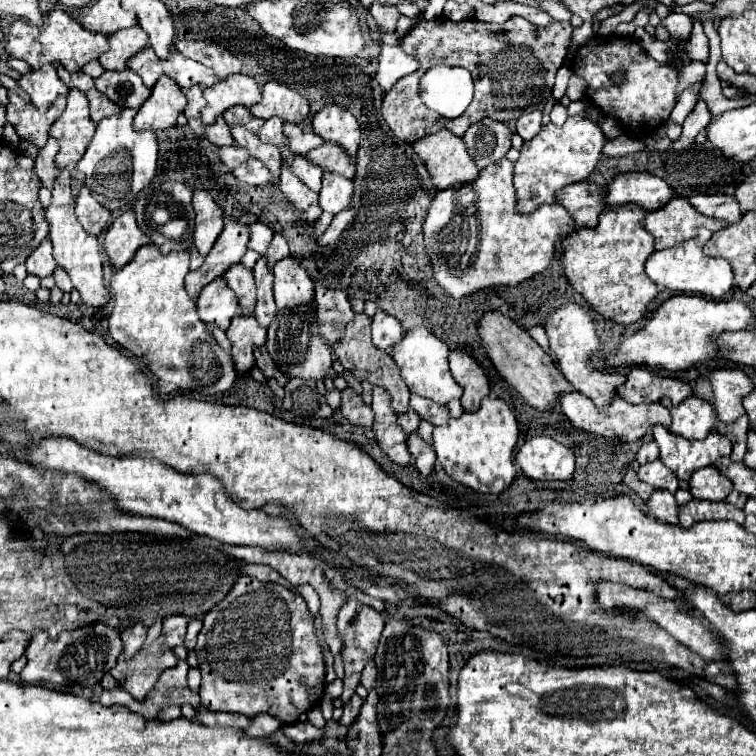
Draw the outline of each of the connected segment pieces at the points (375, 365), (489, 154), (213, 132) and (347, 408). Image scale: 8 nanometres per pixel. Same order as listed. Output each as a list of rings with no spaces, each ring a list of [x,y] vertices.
[[[366,313],[356,315],[354,323],[350,323],[350,327],[346,327],[344,331],[346,339],[342,339],[342,343],[338,343],[338,347],[334,347],[334,353],[338,357],[338,361],[342,363],[342,367],[346,371],[350,371],[360,383],[368,381],[372,385],[378,385],[382,389],[386,389],[392,397],[392,409],[396,415],[402,415],[408,411],[408,401],[410,401],[410,393],[406,391],[406,387],[402,387],[402,377],[398,375],[398,367],[394,367],[394,359],[388,353],[378,351],[372,345],[370,339],[370,319],[366,317]]]
[[[482,119],[474,123],[462,137],[470,157],[474,159],[478,169],[484,169],[490,163],[500,161],[510,149],[512,131],[506,123],[498,123],[494,119]]]
[[[218,117],[214,125],[206,127],[206,139],[210,143],[218,145],[218,147],[222,147],[222,145],[236,145],[236,141],[234,141],[234,137],[230,133],[230,127],[226,125],[226,121],[222,117]]]
[[[350,387],[342,391],[342,407],[340,407],[340,413],[352,423],[352,425],[358,425],[358,427],[364,427],[364,429],[372,429],[372,421],[374,421],[374,413],[368,405],[362,403],[362,397],[356,395]]]

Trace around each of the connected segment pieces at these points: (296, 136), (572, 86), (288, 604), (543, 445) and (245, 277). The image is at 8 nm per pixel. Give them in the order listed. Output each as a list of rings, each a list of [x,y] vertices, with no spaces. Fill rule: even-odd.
[[[284,123],[284,135],[286,135],[288,147],[294,155],[306,155],[306,151],[310,151],[312,147],[318,147],[324,143],[324,139],[318,139],[318,135],[302,131],[292,123]]]
[[[573,74],[569,80],[566,95],[570,100],[581,100],[586,96],[587,85],[586,82]]]
[[[244,575],[232,587],[232,591],[210,613],[206,613],[206,619],[202,619],[202,623],[204,625],[198,633],[196,655],[198,669],[202,673],[200,699],[202,705],[210,711],[218,711],[222,705],[222,709],[232,709],[230,713],[242,713],[246,717],[268,713],[282,723],[292,723],[298,719],[298,715],[310,711],[322,701],[326,687],[324,657],[314,635],[314,615],[308,611],[308,605],[300,595],[288,591],[278,583],[262,583],[254,577]],[[274,587],[280,587],[280,593],[276,593]]]
[[[544,435],[528,439],[514,459],[532,481],[570,481],[574,475],[574,453]]]
[[[238,263],[238,265],[230,267],[230,271],[226,271],[224,279],[226,279],[228,287],[236,293],[238,303],[242,307],[242,315],[252,315],[254,305],[256,305],[256,285],[254,285],[252,271]]]

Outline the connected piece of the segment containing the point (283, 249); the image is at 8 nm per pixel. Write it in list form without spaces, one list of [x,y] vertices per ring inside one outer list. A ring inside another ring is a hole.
[[[276,233],[276,235],[273,236],[272,241],[270,241],[270,246],[264,255],[270,270],[272,270],[273,266],[280,261],[280,259],[286,259],[288,255],[290,255],[290,251],[288,251],[286,239],[284,239],[282,235]]]

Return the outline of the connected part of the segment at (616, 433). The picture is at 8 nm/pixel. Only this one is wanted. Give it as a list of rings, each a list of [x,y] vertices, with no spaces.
[[[566,393],[560,397],[560,409],[562,413],[572,421],[574,427],[584,429],[588,433],[594,435],[602,435],[608,439],[622,439],[622,441],[638,441],[642,439],[650,427],[654,425],[664,425],[666,429],[670,429],[670,417],[668,417],[668,409],[662,403],[640,403],[640,405],[630,405],[626,403],[622,397],[614,399],[614,405],[610,405],[608,409],[598,409],[590,399],[586,399],[580,393]]]

